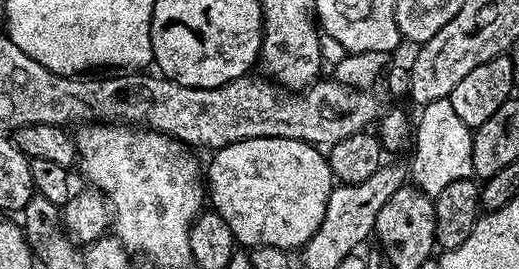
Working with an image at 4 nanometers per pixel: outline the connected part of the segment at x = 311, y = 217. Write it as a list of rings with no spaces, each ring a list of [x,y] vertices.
[[[266,137],[265,139],[245,139],[241,143],[229,143],[229,147],[214,150],[211,166],[205,169],[205,189],[209,194],[209,205],[214,212],[229,223],[229,231],[233,231],[236,242],[243,247],[254,247],[264,245],[265,247],[277,247],[288,251],[299,251],[306,242],[322,225],[325,218],[326,203],[329,201],[330,193],[333,188],[333,178],[331,168],[327,162],[324,150],[308,143],[308,141],[298,141],[297,139],[277,139],[276,137]]]

